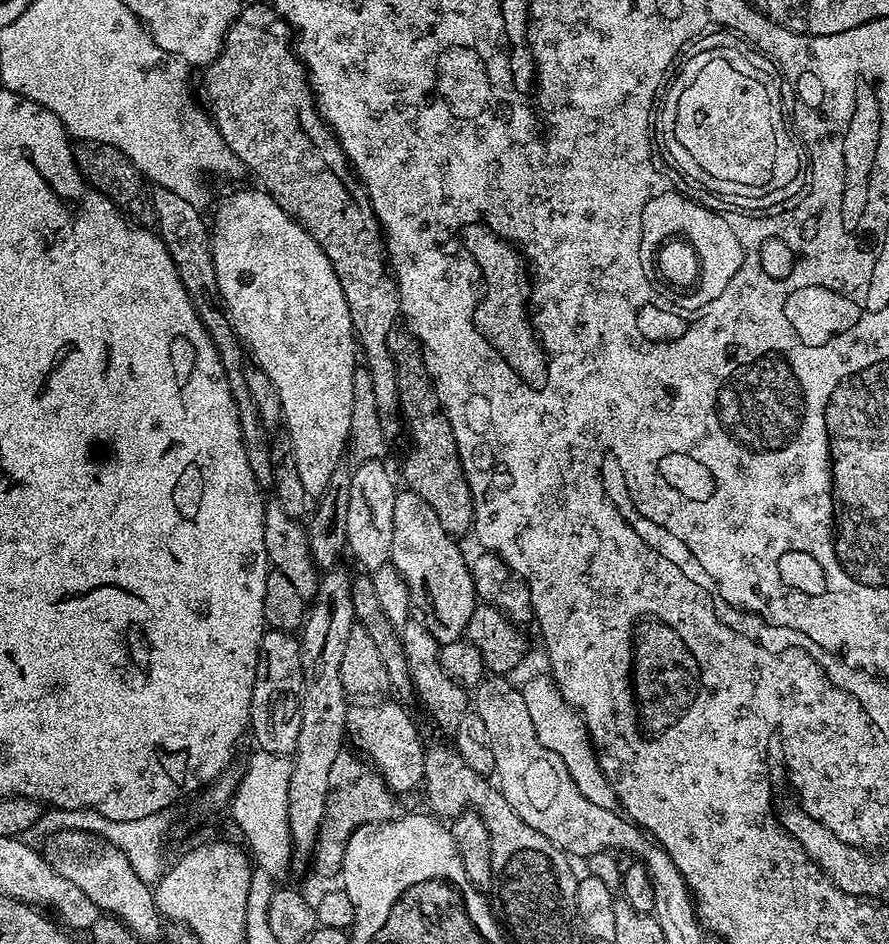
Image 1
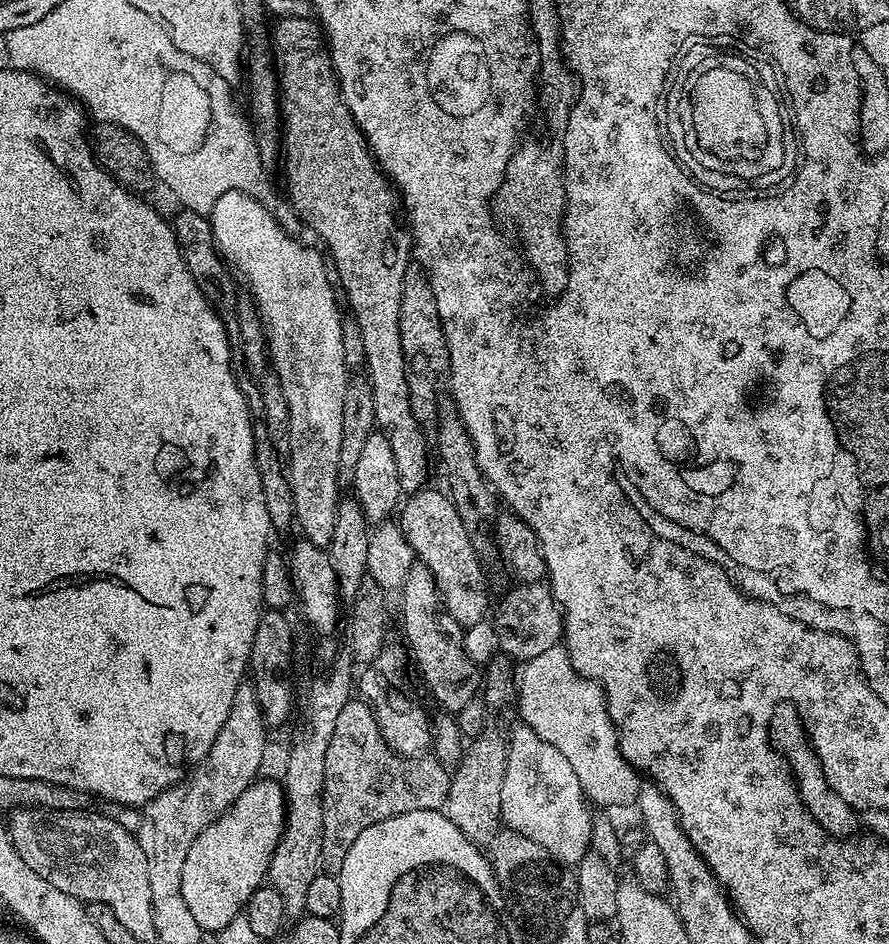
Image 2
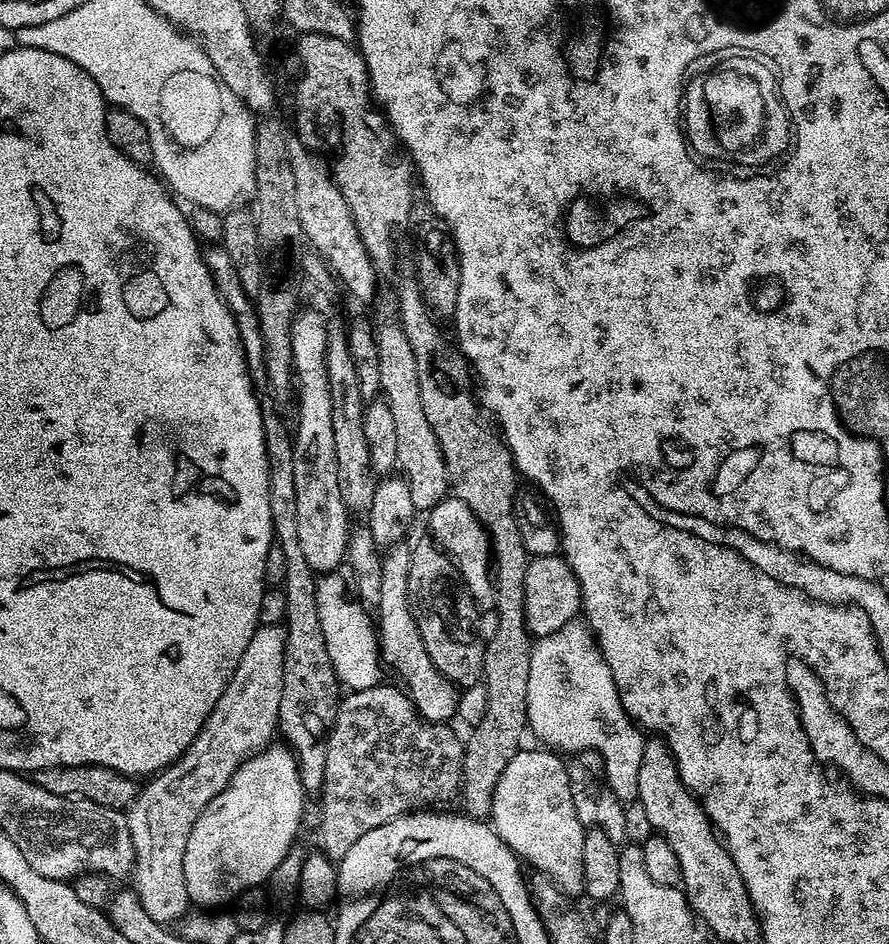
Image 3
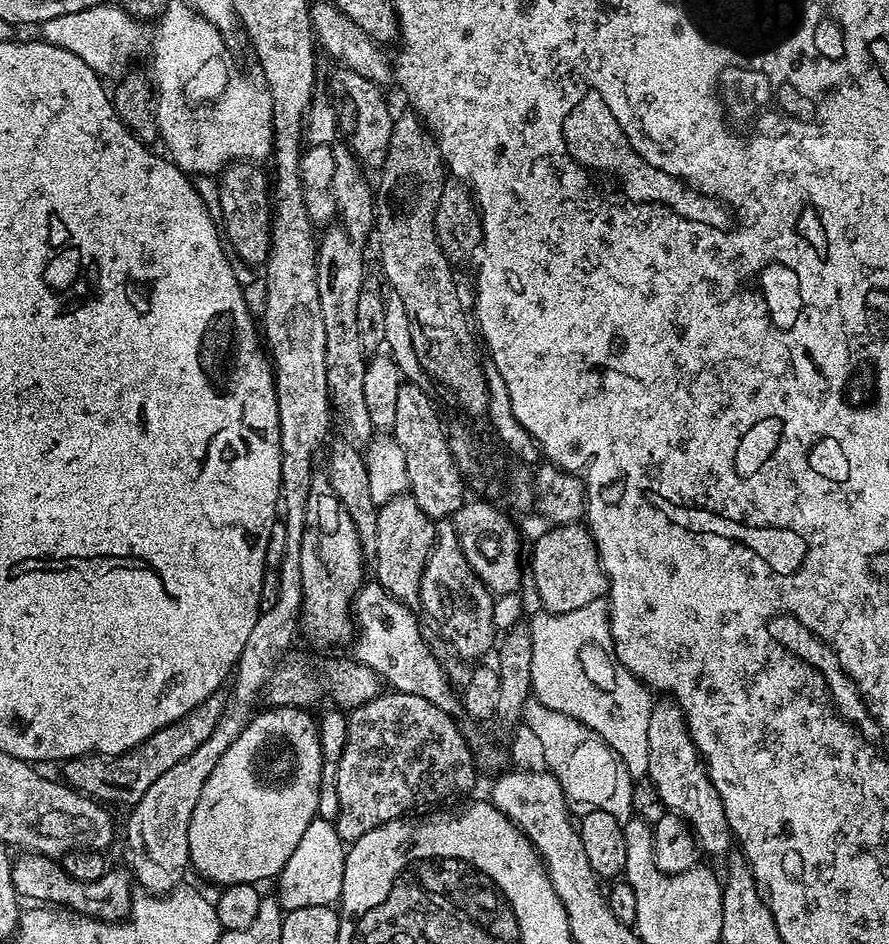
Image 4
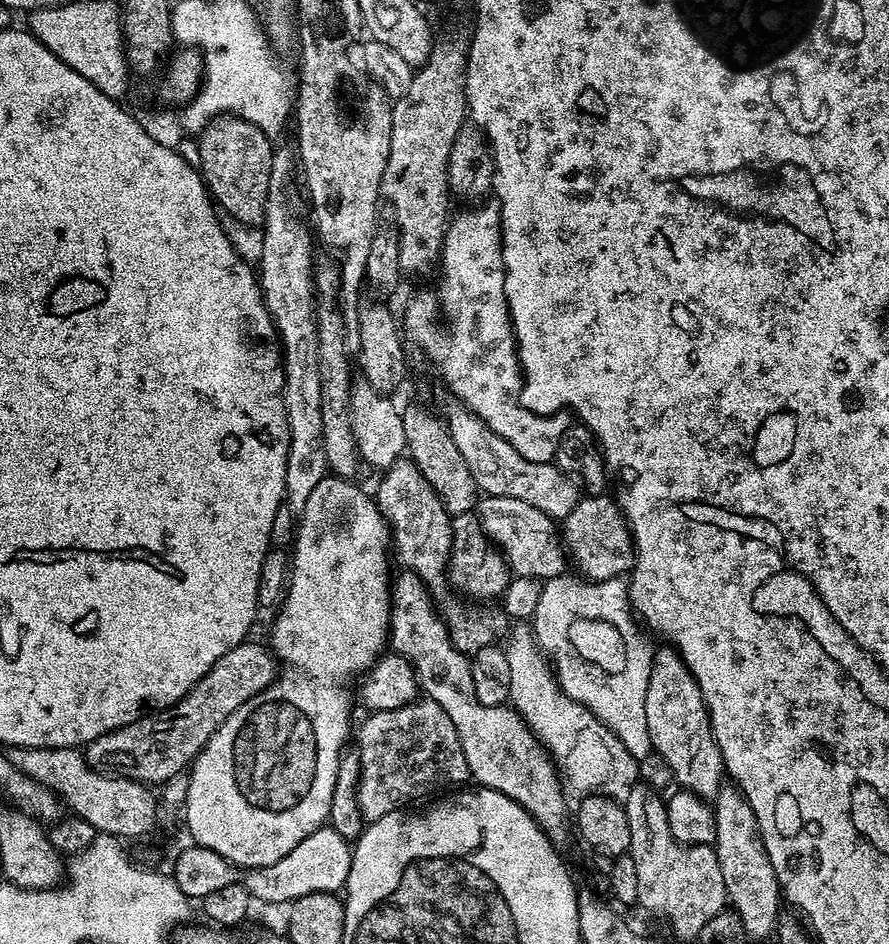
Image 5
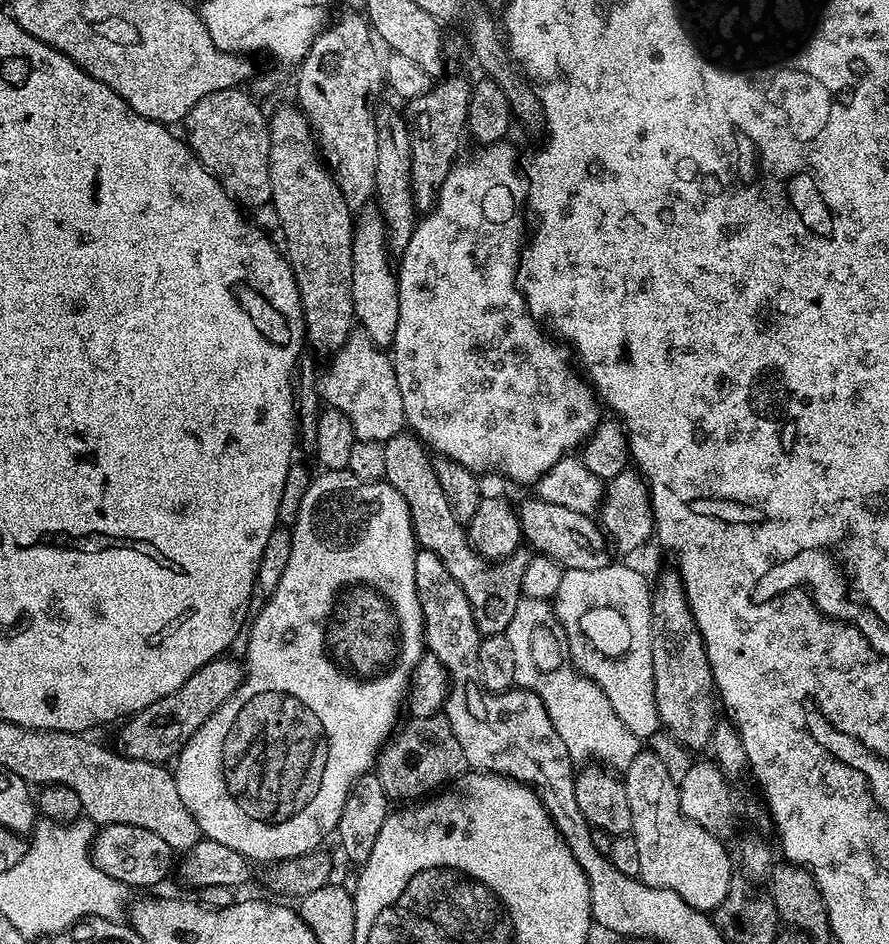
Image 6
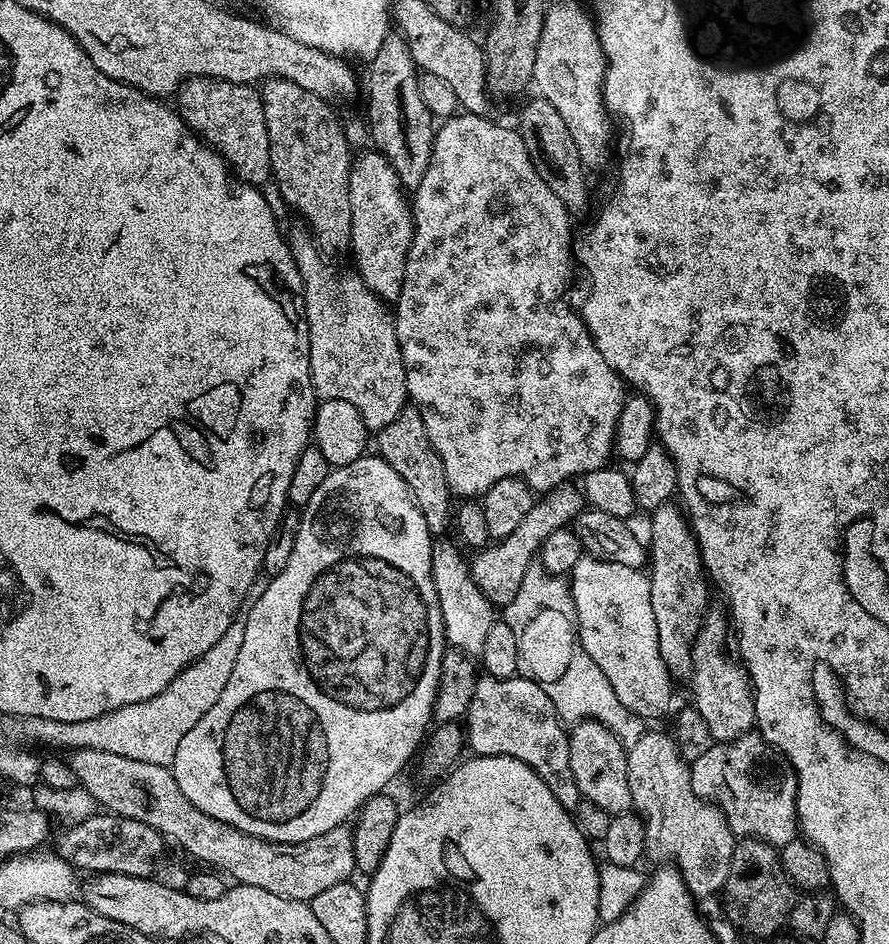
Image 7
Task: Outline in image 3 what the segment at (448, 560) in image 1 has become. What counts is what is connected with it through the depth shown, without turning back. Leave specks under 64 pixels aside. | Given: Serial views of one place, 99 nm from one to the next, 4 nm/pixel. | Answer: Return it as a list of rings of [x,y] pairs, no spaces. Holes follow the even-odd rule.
[[[451,494],[445,496],[438,506],[427,513],[428,528],[431,539],[435,540],[456,565],[457,573],[472,599],[481,609],[495,608],[496,591],[492,585],[492,565],[490,563],[490,545],[488,532],[480,525],[480,519],[473,514],[466,502]]]

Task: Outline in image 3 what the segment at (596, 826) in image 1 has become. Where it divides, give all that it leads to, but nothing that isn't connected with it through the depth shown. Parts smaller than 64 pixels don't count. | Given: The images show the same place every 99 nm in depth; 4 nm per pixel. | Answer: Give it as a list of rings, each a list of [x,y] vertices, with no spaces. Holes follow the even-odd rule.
[[[525,747],[517,752],[514,758],[510,758],[510,766],[502,770],[502,778],[498,778],[498,786],[494,786],[490,823],[502,838],[502,842],[506,842],[508,849],[515,852],[525,865],[533,864],[539,875],[548,876],[567,896],[576,898],[576,895],[579,897],[584,890],[582,842],[586,826],[578,818],[574,781],[568,776],[569,765],[563,764],[555,751],[535,747]]]

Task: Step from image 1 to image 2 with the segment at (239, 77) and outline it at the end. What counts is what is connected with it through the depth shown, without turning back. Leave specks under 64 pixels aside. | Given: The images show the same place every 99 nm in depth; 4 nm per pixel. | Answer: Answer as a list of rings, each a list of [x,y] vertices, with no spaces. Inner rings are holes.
[[[311,15],[281,16],[271,25],[270,39],[276,58],[276,70],[280,73],[282,168],[284,164],[288,200],[292,203],[293,210],[324,239],[324,244],[328,247],[327,255],[330,257],[335,279],[338,284],[340,279],[339,287],[342,292],[344,287],[344,292],[348,295],[348,304],[352,307],[351,319],[356,320],[358,329],[362,332],[362,345],[365,346],[363,367],[374,390],[374,414],[377,425],[390,442],[390,450],[394,450],[394,463],[398,466],[401,493],[418,492],[429,483],[430,444],[429,441],[428,444],[424,441],[425,429],[410,410],[406,362],[396,321],[396,314],[402,310],[404,279],[410,271],[410,261],[414,256],[412,234],[402,223],[401,217],[400,220],[396,217],[398,193],[388,177],[381,172],[380,165],[377,164],[371,148],[368,147],[368,141],[364,138],[364,131],[356,125],[342,98],[340,82],[336,79],[335,70],[332,69],[332,58],[325,47],[326,37],[319,23]]]

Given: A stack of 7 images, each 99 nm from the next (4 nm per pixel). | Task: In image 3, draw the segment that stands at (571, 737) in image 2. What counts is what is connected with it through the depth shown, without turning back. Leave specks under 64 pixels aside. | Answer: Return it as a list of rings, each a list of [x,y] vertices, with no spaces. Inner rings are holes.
[[[587,623],[562,626],[557,633],[533,643],[530,683],[526,685],[526,714],[531,735],[533,732],[541,745],[561,753],[595,754],[598,760],[600,755],[606,787],[621,802],[636,800],[638,769],[642,767],[646,736],[636,721],[626,714],[610,666],[600,653],[596,637]]]

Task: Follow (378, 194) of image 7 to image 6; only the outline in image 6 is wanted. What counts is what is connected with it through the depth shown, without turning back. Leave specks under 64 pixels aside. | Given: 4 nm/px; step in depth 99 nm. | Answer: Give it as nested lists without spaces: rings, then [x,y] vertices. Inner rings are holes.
[[[361,211],[354,224],[352,301],[356,311],[355,321],[364,335],[369,336],[379,348],[387,349],[394,338],[394,330],[398,330],[398,282],[394,260],[388,251],[384,219],[379,211],[368,211]]]

